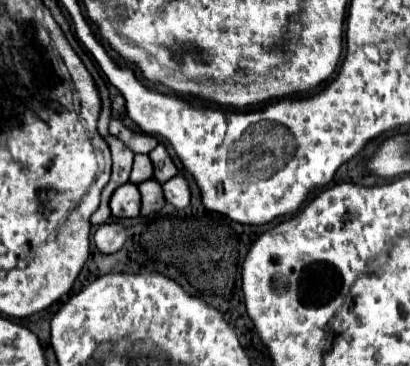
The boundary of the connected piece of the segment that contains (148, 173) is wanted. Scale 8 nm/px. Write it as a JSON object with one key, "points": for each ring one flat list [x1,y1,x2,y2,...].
{"points":[[142,153,134,155,134,167,132,167,130,181,138,185,138,183,150,179,152,175,154,175,154,165,152,165,150,157,148,157,148,155,142,155]]}

